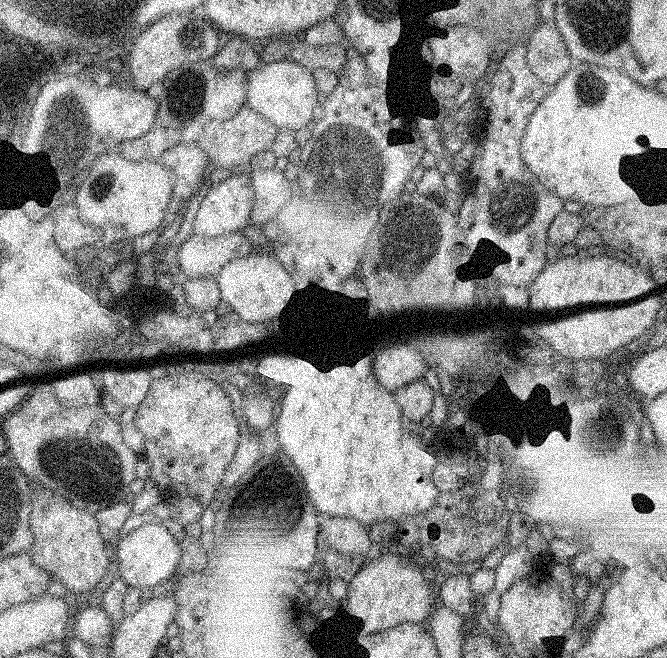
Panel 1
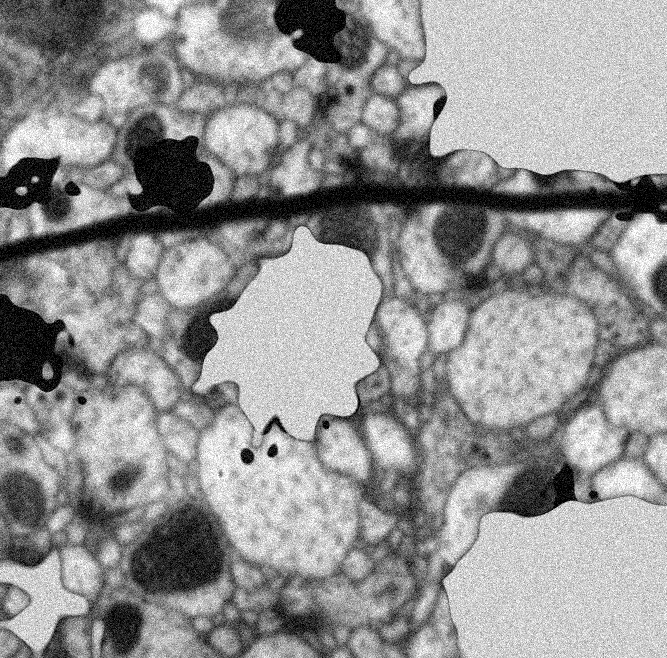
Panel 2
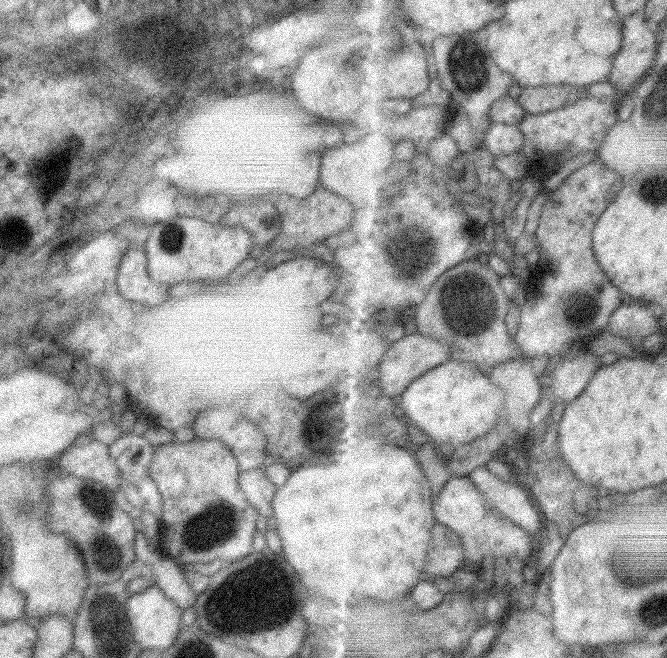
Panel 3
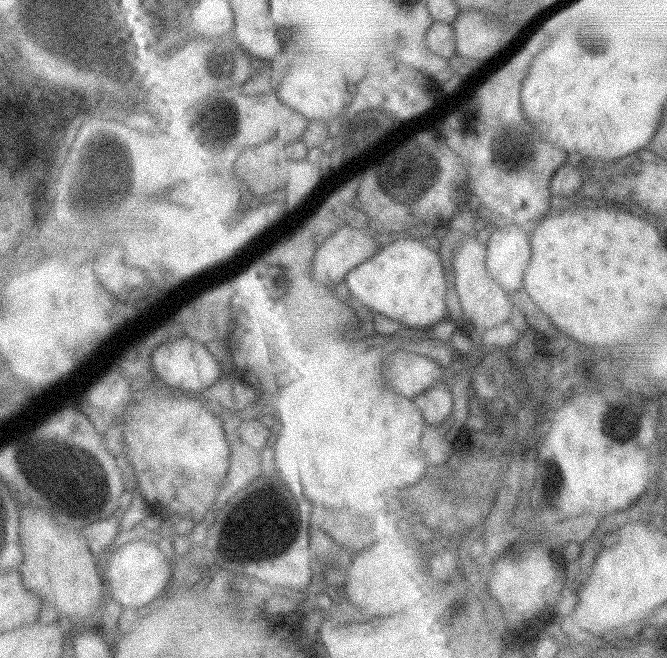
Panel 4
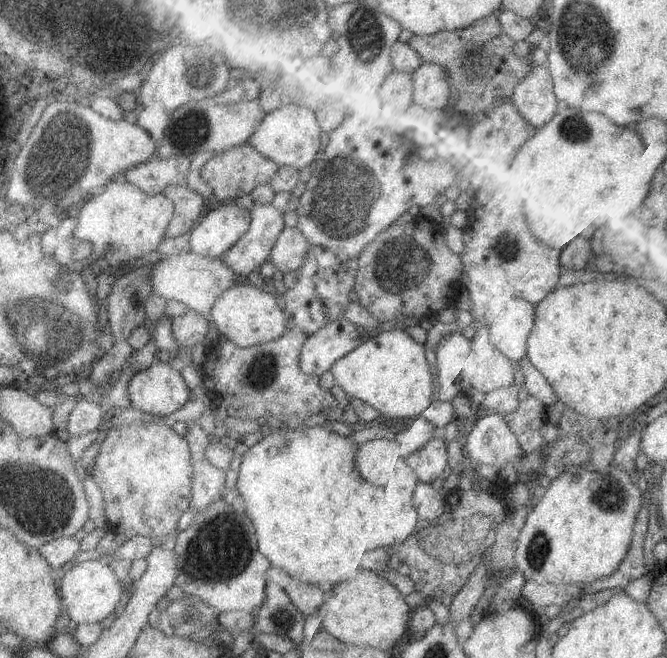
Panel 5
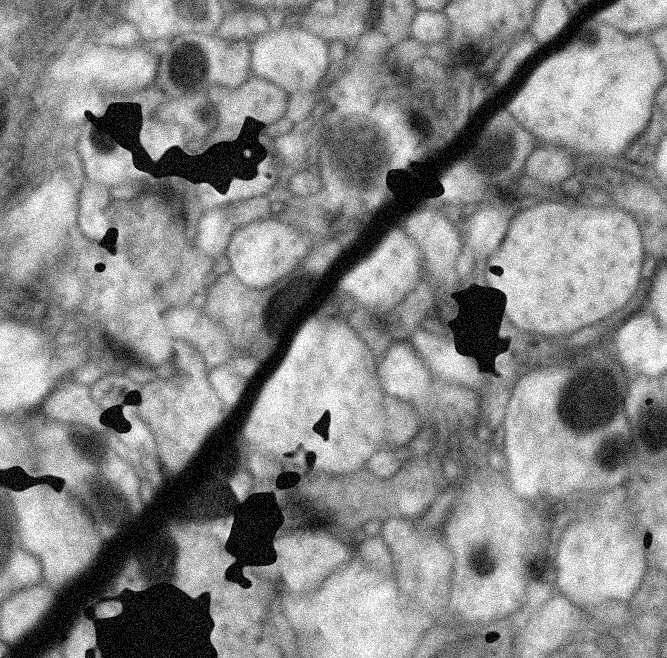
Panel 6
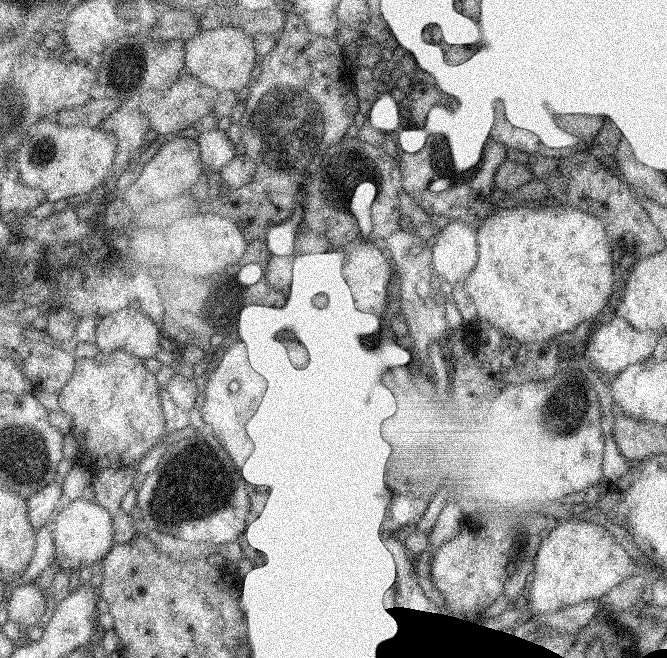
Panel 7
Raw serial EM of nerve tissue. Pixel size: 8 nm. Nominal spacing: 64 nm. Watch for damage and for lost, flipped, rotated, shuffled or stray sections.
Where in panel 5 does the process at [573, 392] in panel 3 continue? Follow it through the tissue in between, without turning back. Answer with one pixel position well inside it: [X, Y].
[512, 319]

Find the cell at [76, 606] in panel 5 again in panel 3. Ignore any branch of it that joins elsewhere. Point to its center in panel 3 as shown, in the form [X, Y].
[158, 622]

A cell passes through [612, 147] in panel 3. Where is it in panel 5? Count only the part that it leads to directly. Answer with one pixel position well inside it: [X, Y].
[534, 98]

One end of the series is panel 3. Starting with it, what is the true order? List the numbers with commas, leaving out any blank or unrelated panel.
3, 6, 2, 7, 1, 4, 5

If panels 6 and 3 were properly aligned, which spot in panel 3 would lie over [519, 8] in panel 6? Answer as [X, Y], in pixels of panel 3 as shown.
[591, 131]

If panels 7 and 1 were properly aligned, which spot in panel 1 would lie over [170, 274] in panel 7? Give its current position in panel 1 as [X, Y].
[223, 313]

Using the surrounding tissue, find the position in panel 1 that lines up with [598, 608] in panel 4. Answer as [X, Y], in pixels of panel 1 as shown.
[607, 645]

